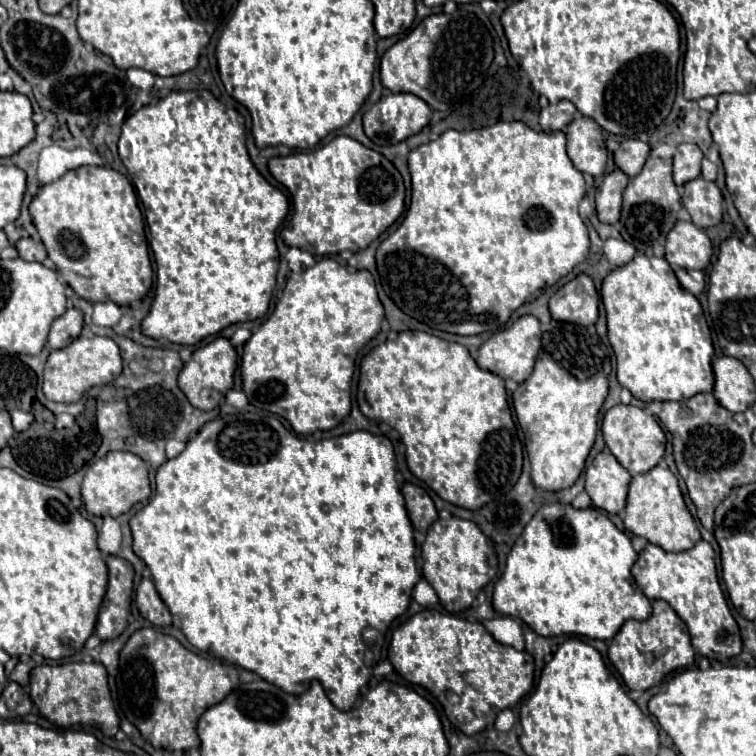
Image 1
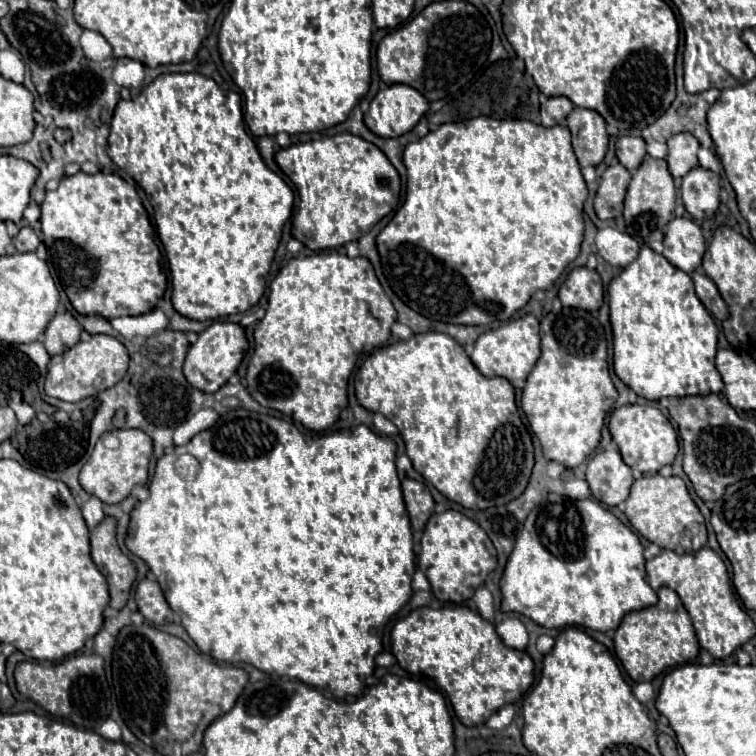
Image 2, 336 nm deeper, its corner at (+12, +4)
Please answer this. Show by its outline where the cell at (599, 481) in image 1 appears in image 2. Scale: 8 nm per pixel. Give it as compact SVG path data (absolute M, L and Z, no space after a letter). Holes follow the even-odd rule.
M618 450L598 452L588 464L586 480L592 496L606 506L618 506L624 502L634 482L632 470L624 464Z

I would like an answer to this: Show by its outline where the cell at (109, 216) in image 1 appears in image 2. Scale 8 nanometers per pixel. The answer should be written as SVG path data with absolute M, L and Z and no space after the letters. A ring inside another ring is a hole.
M78 172L66 176L56 190L46 192L40 222L50 262L54 264L60 284L78 314L100 316L106 320L118 316L140 316L154 310L156 302L164 296L168 278L162 252L154 240L152 222L142 200L138 206L136 187L130 186L118 174Z

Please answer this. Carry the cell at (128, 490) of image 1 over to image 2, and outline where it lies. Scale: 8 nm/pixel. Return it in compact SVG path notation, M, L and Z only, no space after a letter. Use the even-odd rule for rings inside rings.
M112 430L112 432L106 432L98 440L90 460L87 460L82 472L80 472L82 488L88 494L94 494L96 498L100 498L106 504L122 502L130 494L132 486L146 484L152 450L154 450L152 438L142 430Z

